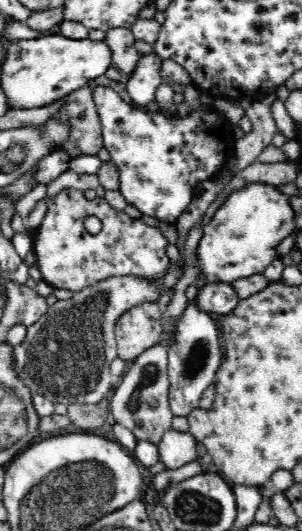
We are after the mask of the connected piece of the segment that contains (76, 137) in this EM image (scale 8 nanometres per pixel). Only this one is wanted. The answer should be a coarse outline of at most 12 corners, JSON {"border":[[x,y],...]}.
{"border":[[106,75],[63,97],[53,115],[69,122],[60,149],[71,159],[102,150],[103,132],[94,90],[113,88],[134,105],[126,85]]}

